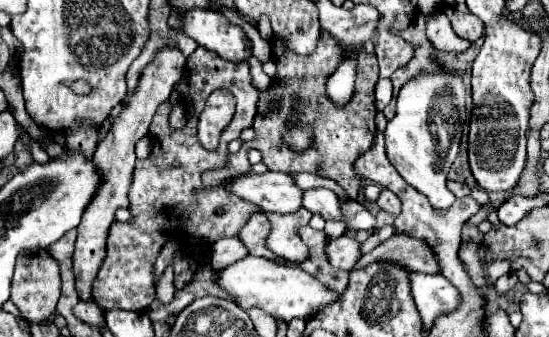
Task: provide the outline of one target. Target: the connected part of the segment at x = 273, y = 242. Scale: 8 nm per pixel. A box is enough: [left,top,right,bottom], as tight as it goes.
[267,208,311,264]

